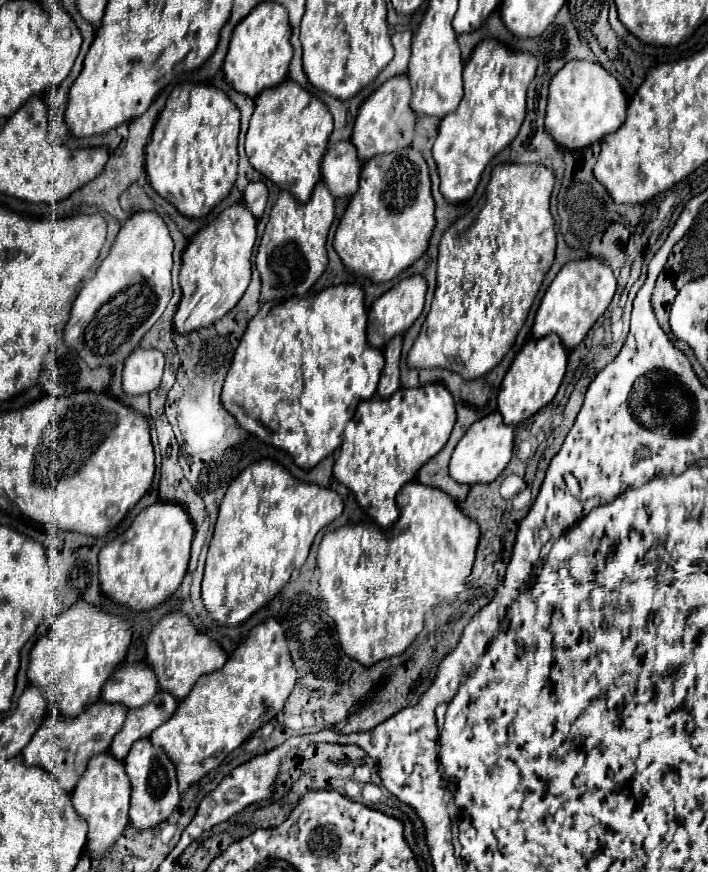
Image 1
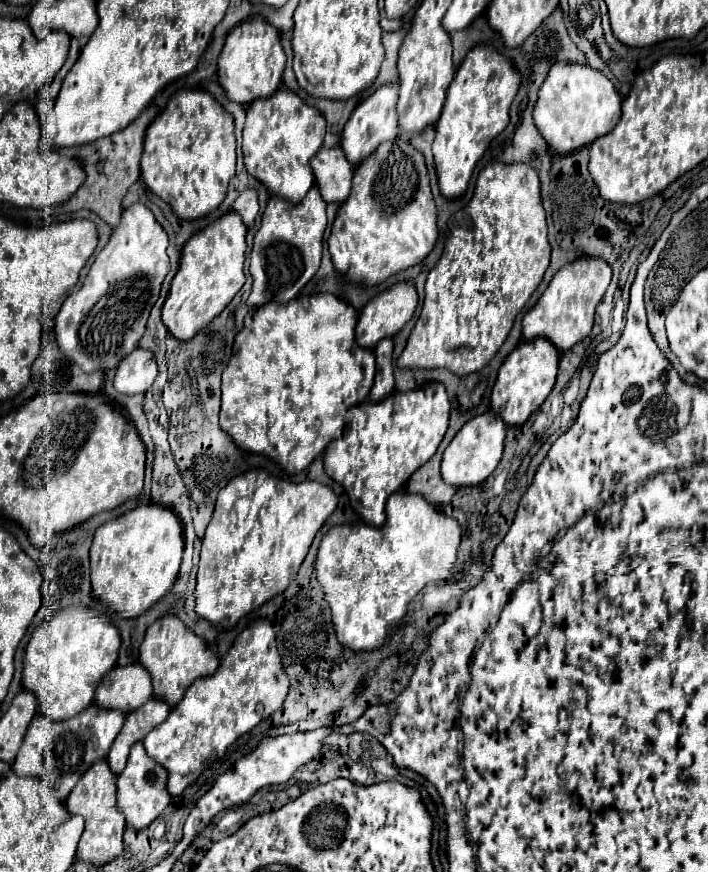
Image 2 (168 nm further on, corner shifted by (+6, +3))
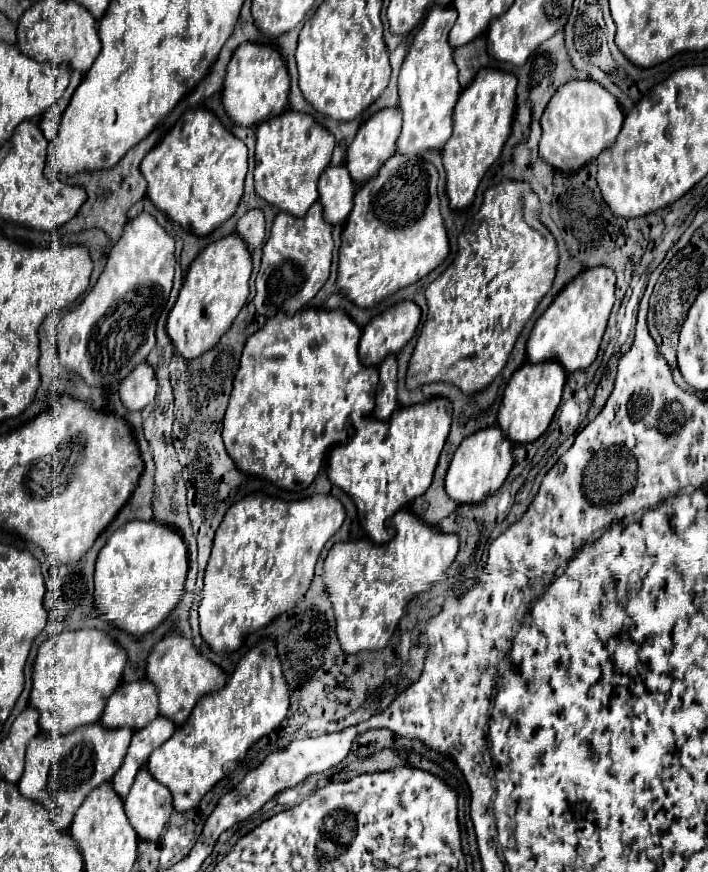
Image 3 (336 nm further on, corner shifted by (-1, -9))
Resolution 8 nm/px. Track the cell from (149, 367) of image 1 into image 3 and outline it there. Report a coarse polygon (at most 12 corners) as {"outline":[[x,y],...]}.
{"outline":[[147,362],[119,386],[127,410],[143,410],[155,400],[157,378]]}

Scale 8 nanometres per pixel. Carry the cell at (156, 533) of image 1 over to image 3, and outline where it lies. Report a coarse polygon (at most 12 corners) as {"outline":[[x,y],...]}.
{"outline":[[117,528],[95,564],[95,606],[141,636],[185,594],[183,536]]}

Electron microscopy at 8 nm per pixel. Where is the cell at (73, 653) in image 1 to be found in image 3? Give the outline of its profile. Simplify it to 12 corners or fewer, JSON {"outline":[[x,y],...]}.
{"outline":[[103,630],[47,638],[29,704],[39,732],[99,722],[127,652]]}

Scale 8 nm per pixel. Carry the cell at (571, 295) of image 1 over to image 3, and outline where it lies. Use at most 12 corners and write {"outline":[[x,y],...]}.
{"outline":[[615,272],[575,276],[537,318],[529,362],[567,372],[597,358]]}

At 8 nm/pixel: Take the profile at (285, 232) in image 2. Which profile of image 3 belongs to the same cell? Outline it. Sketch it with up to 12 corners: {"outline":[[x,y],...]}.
{"outline":[[277,214],[253,304],[301,310],[327,282],[331,224]]}

